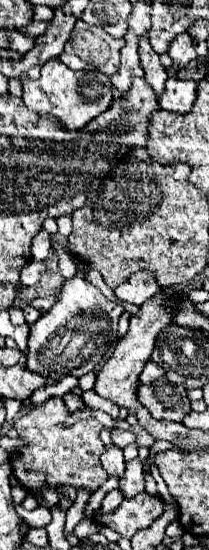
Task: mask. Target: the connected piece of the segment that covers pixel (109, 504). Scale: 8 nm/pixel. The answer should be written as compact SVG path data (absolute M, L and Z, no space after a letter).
M114 489L114 491L110 491L110 493L104 497L104 501L102 501L102 511L108 513L108 511L116 509L120 503L122 503L122 493L120 493L118 489Z

